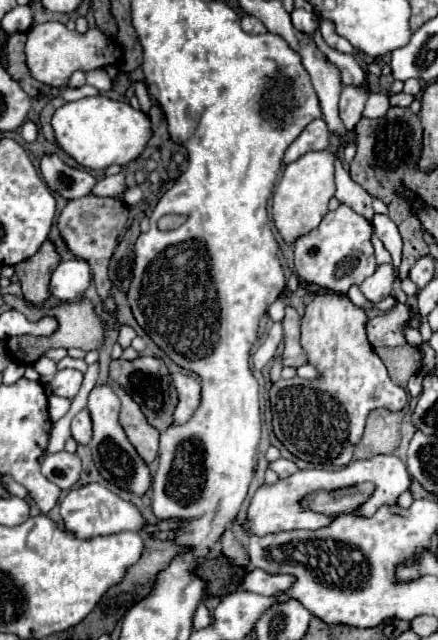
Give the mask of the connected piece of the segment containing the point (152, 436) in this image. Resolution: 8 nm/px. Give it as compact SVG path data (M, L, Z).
M116 389L116 393L122 401L120 425L124 427L128 441L134 445L144 463L152 463L158 455L158 429L146 423L146 417L142 415L142 411L138 411L138 405L130 399L130 395L126 395L126 391Z

